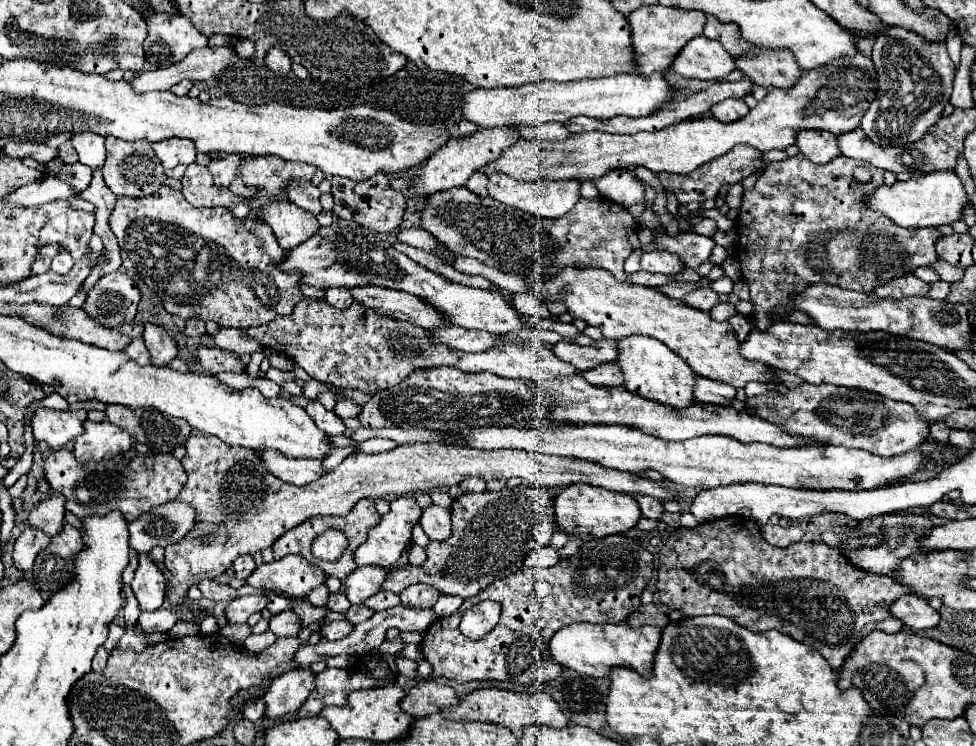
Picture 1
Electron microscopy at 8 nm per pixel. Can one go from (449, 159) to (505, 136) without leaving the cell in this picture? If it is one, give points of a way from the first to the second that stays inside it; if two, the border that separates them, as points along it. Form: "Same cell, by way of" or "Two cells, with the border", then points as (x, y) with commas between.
Same cell, by way of (477, 147)

